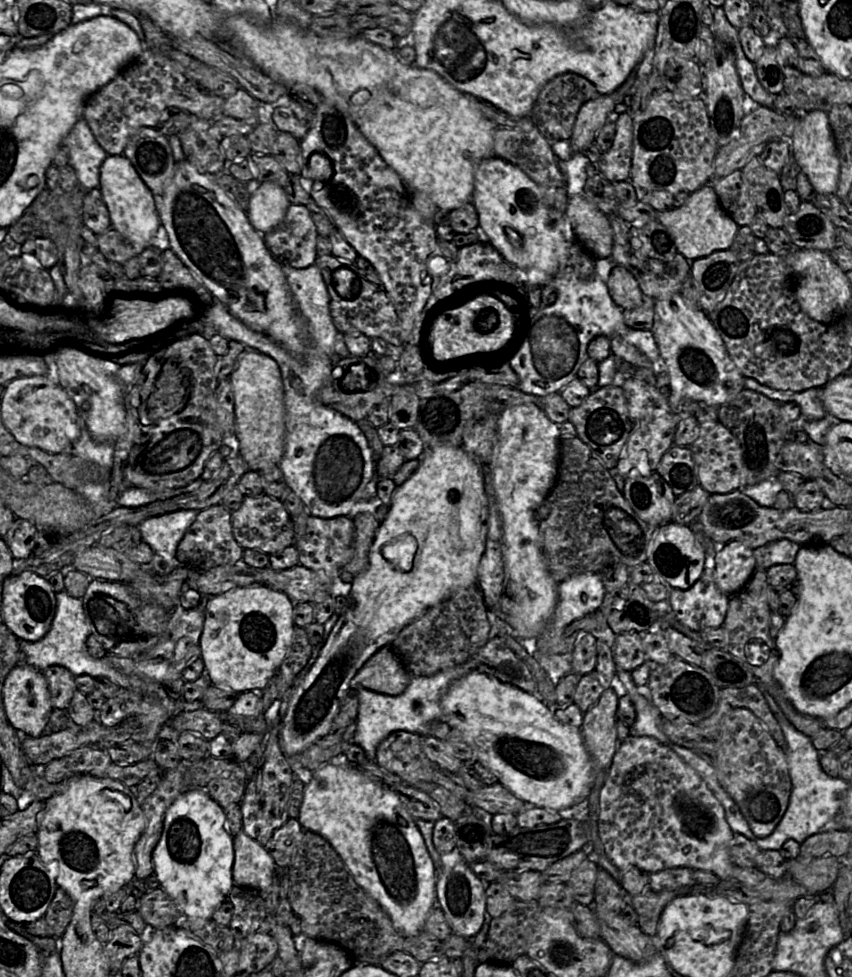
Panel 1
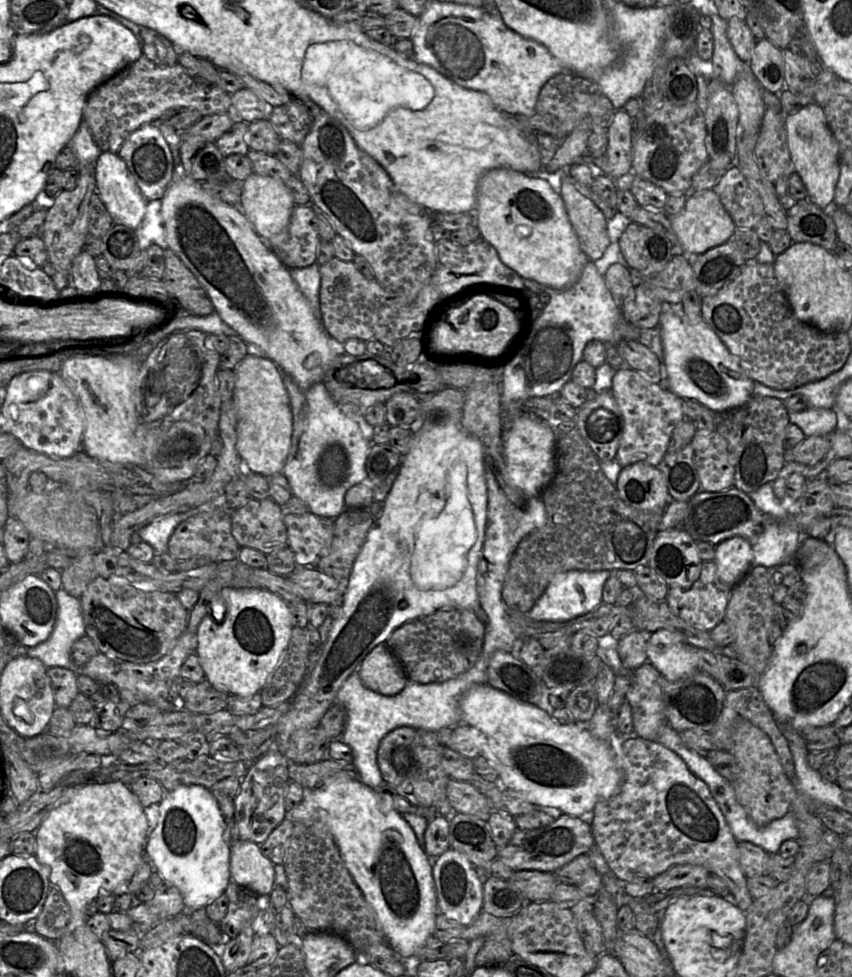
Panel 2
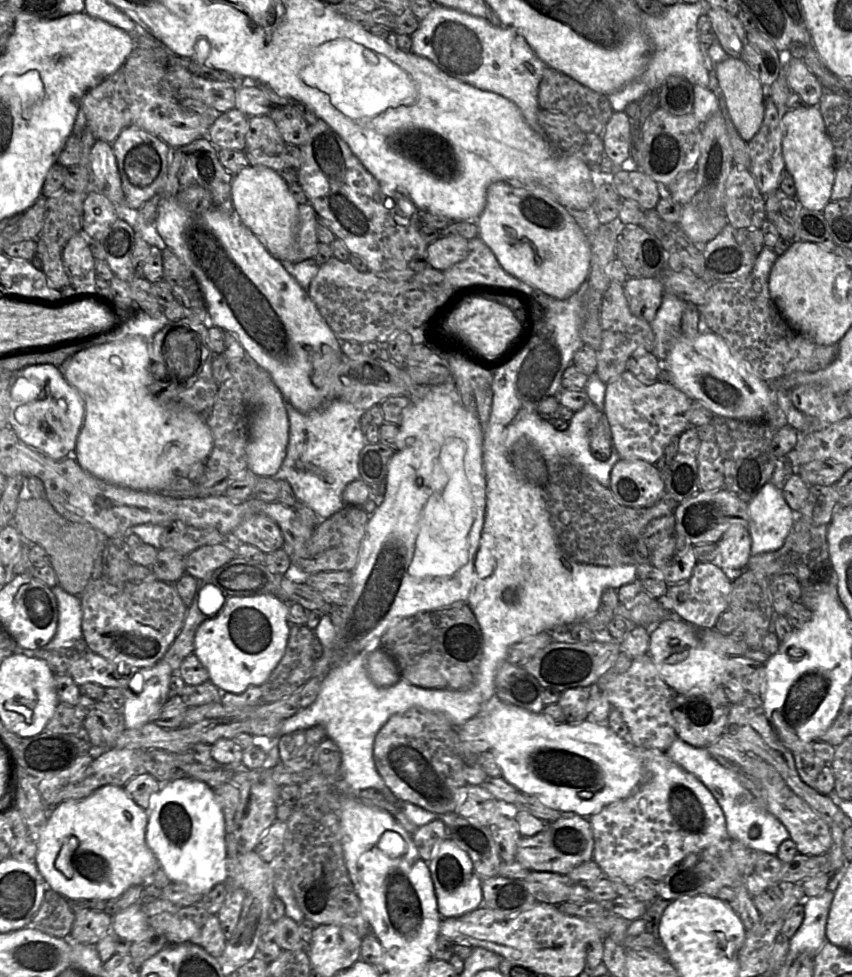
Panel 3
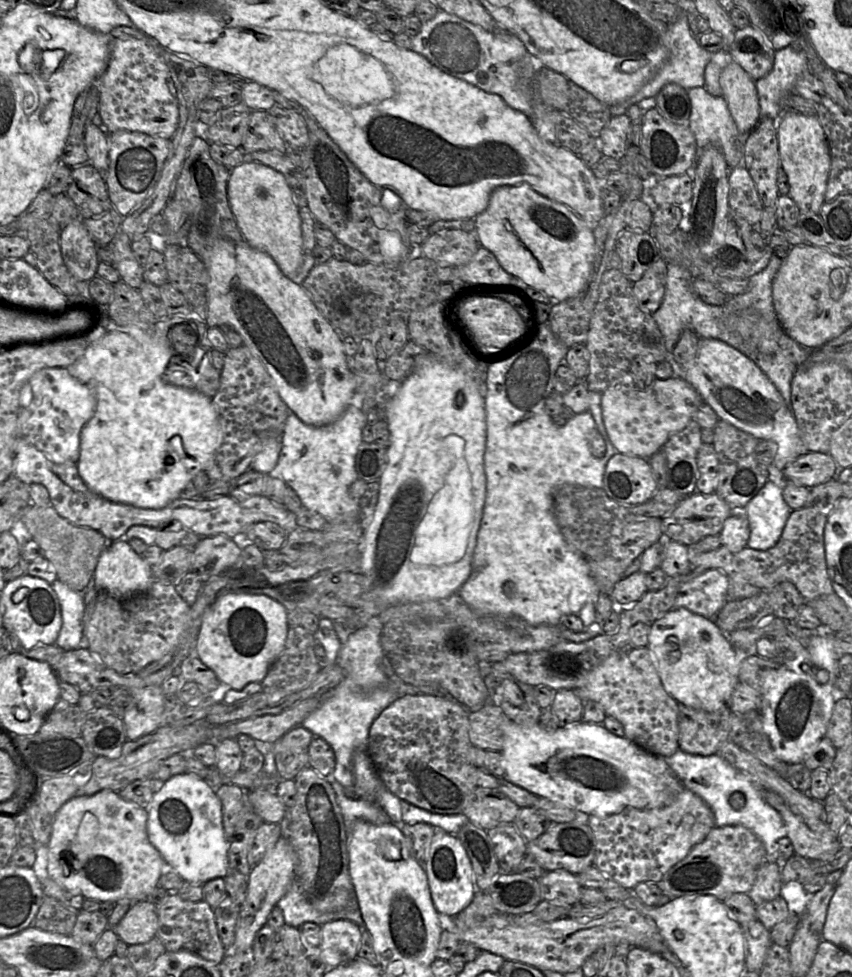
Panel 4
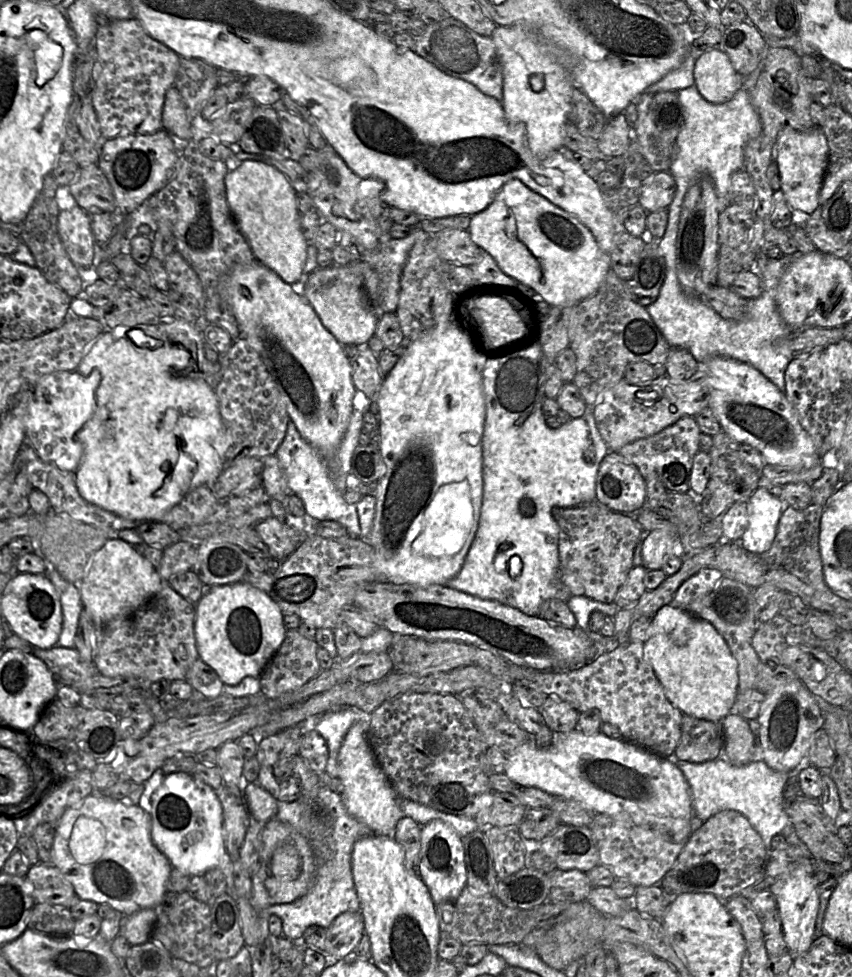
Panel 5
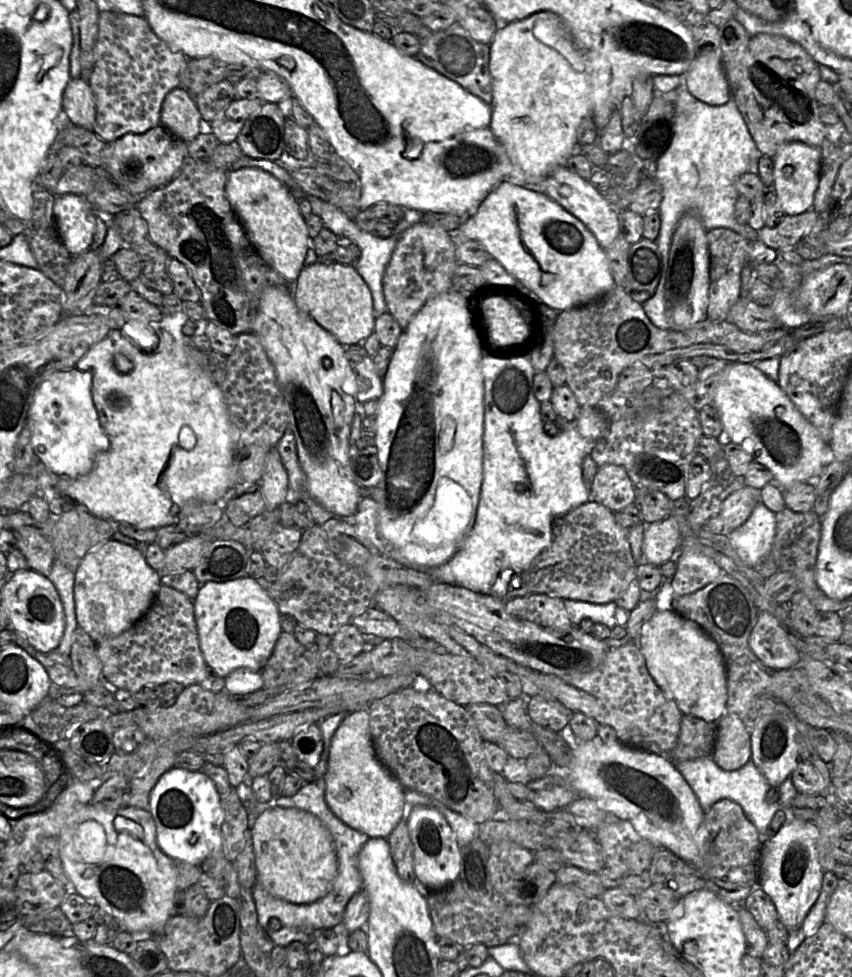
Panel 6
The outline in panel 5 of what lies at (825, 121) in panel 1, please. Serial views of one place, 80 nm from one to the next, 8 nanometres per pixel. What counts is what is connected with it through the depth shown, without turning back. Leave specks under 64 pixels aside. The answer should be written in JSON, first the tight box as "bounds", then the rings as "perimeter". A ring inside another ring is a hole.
{"bounds":[773,127,828,215],"perimeter":[[[820,127],[809,131],[784,128],[774,143],[773,159],[777,163],[781,191],[795,213],[811,215],[818,209],[819,194],[828,165],[827,139]]]}

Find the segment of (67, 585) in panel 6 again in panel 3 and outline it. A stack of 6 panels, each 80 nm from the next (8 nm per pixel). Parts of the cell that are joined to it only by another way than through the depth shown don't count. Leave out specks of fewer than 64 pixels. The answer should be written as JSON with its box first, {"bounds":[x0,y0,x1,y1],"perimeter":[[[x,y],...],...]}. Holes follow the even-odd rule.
{"bounds":[43,584,83,650],"perimeter":[[[58,584],[51,590],[57,602],[58,623],[53,638],[43,648],[52,650],[73,646],[83,639],[81,598],[68,593]]]}

